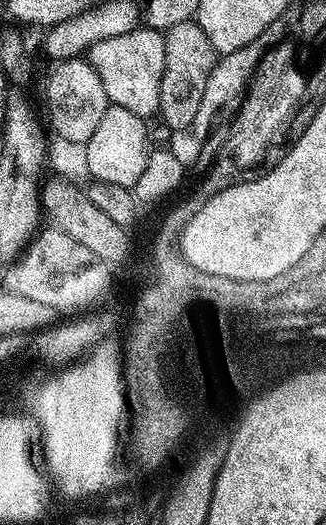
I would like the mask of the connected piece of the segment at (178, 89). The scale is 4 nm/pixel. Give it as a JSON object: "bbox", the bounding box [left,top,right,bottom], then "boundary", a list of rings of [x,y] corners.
{"bbox":[158,20,216,133],"boundary":[[[194,20],[167,28],[164,35],[164,74],[160,78],[158,116],[172,131],[185,133],[194,124],[196,110],[200,110],[200,98],[204,98],[204,86],[208,86],[216,53],[212,42],[208,42],[208,34]]]}

